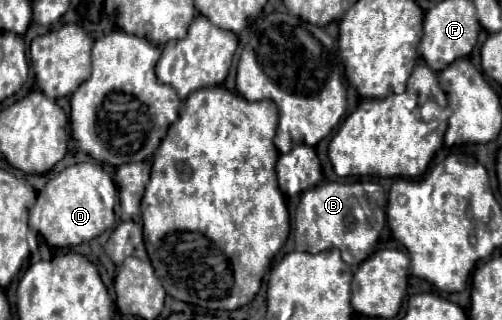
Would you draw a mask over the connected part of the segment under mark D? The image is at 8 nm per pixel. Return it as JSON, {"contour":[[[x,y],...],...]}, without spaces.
{"contour":[[[81,162],[65,168],[47,182],[47,186],[41,190],[41,198],[43,208],[37,210],[31,226],[41,232],[49,246],[55,248],[69,248],[89,242],[115,222],[117,188],[113,178],[98,163]]]}

